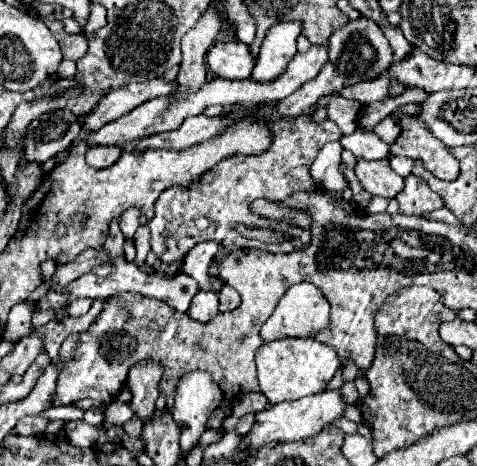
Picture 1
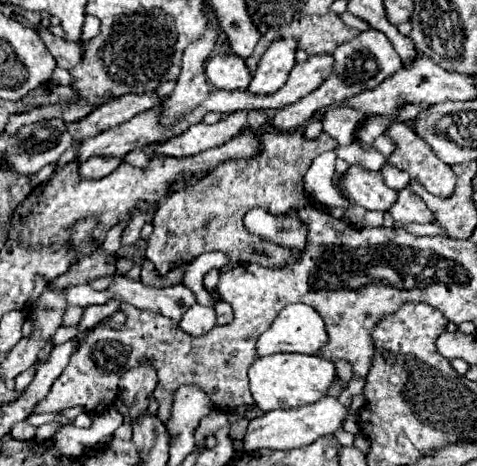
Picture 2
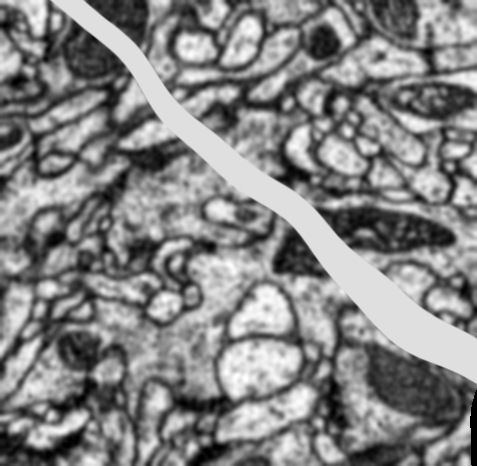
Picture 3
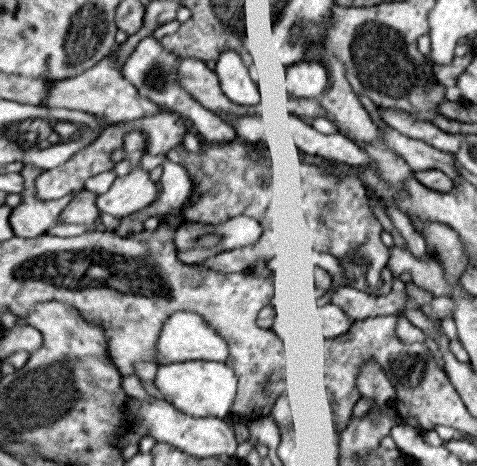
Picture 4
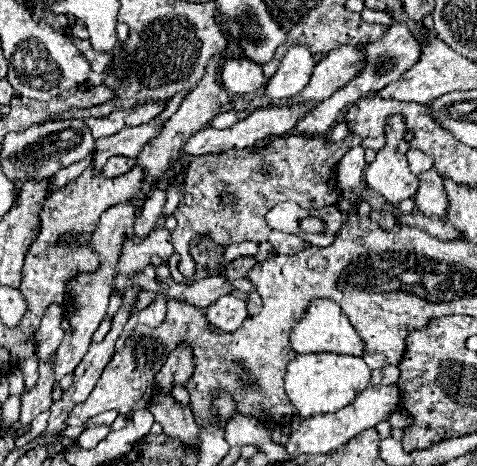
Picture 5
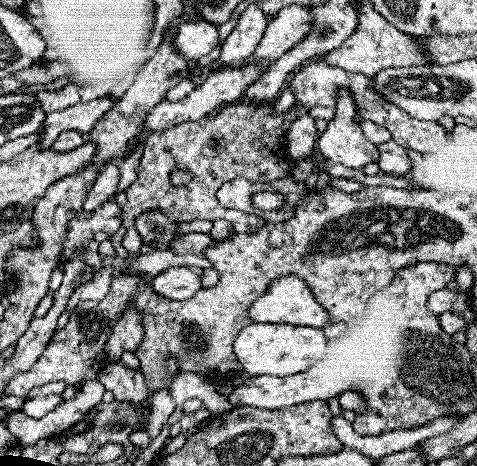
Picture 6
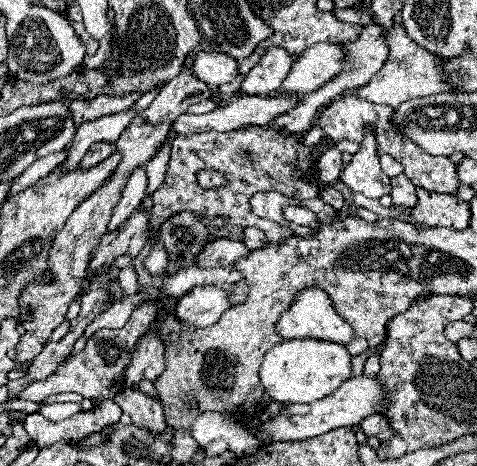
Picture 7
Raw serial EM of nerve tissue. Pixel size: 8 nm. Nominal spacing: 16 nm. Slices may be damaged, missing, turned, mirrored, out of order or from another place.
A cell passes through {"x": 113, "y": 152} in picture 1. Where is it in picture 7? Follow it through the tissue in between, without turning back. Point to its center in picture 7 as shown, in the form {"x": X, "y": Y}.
{"x": 99, "y": 152}

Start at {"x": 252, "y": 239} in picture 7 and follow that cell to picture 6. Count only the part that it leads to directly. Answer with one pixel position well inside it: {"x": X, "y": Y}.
{"x": 222, "y": 229}

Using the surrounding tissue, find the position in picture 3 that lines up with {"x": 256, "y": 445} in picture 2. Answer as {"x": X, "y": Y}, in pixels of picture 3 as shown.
{"x": 225, "y": 439}

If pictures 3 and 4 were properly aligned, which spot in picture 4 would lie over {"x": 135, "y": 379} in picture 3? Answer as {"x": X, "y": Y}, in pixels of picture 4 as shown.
{"x": 346, "y": 390}

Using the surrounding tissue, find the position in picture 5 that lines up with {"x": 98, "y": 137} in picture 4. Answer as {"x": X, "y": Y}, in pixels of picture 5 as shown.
{"x": 432, "y": 116}

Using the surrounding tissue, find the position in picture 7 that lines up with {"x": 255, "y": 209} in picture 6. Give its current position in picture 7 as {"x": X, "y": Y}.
{"x": 287, "y": 221}

